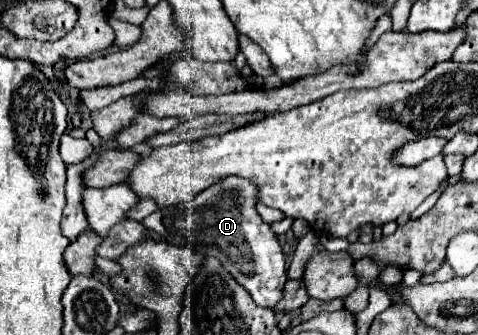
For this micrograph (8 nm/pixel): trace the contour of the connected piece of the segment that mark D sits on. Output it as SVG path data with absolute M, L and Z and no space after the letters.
M228 176L216 182L216 186L202 190L190 202L160 208L158 212L146 216L142 224L158 232L168 242L182 244L206 258L218 258L232 278L248 290L258 306L272 308L282 298L286 262L278 236L272 232L270 224L260 218L256 204L256 186L252 186L248 178Z

